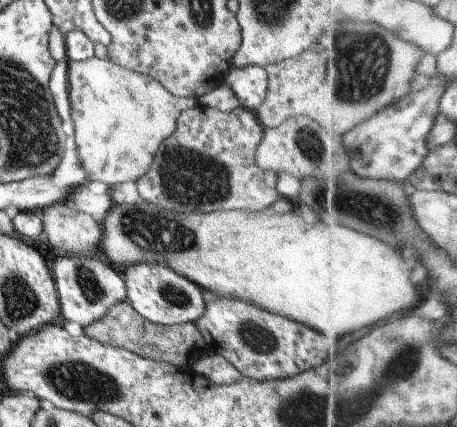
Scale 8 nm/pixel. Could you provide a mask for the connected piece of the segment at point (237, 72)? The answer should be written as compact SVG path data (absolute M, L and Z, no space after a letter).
M249 64L242 68L232 67L223 82L236 95L239 105L257 111L267 93L268 75L263 66Z

